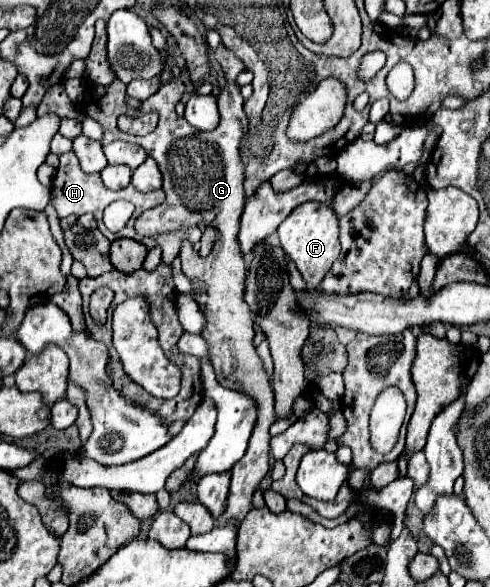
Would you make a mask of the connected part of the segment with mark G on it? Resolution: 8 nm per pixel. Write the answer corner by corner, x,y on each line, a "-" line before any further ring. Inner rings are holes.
224,44
214,50
218,64
224,70
226,86
220,94
220,124
212,132
198,132
194,126
190,126
184,118
178,118
174,112
174,106
180,102
184,84
180,80
170,80
168,84
162,84
160,90
142,102
138,110
130,110
126,106
126,86
120,80
114,80
108,88
88,88
88,102
84,102
84,108
88,104
88,114
98,120
104,128
102,144
110,144
114,140
126,140
132,144
142,146
148,156
152,156
158,162
158,168
164,178
162,190
166,192
166,200
152,208
142,212
136,218
136,232
140,236
160,236
164,232
176,232
184,230
188,226
214,226
216,228
216,248
210,252
208,258
200,258
194,252
194,244
190,240
182,240
180,244
180,260
184,274
194,280
196,284
196,302
202,314
206,316
206,326
202,330
202,338
208,342
208,356
216,370
216,380
232,388
236,392
242,392
250,396
256,402
258,418
248,442
248,450
244,458
232,468
232,482
230,482
230,500
228,508
218,520
218,524
226,524
226,520
236,518
238,522
252,510
252,494
258,488
260,480
266,476
270,464
270,426
276,420
274,412
274,390
270,386
270,378
266,376
266,370
262,366
262,360
256,352
256,346
252,342
254,338
254,320
248,304
242,300
242,284
246,278
246,262
240,254
238,244
238,230
240,230
240,216
244,210
244,164
240,154
240,140
248,132
248,118
244,114
244,98
240,94
240,86
236,84
236,76
246,70
244,62
234,56
232,50
228,50
-
156,110
160,114
160,122
152,134
146,136
132,136
118,130
116,120
120,114
138,116
144,112

